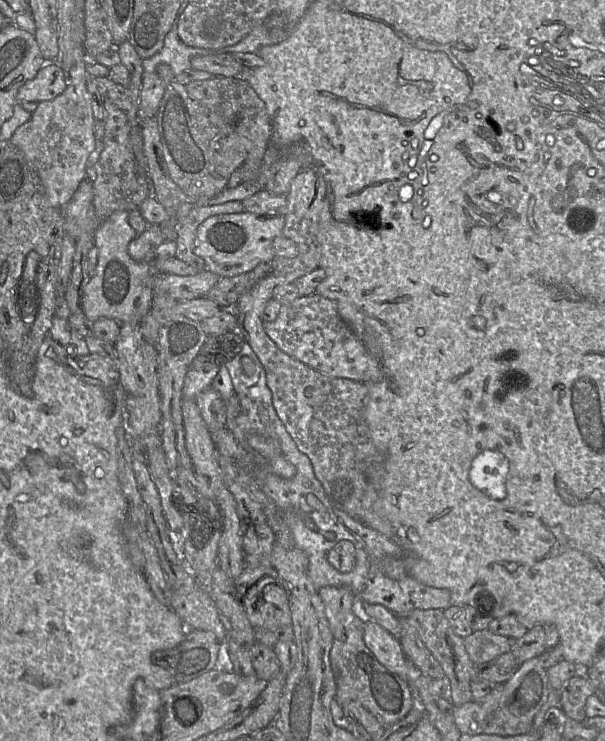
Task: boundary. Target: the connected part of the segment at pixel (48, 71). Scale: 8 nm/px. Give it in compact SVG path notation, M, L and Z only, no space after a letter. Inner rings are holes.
M46 62L36 76L24 83L17 92L17 102L53 100L66 89L66 73L58 62Z

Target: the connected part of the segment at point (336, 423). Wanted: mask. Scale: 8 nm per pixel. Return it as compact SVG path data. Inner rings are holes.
M314 166L303 169L293 180L286 194L287 209L282 233L296 243L298 254L291 258L274 256L271 261L253 269L253 284L236 304L237 330L260 360L277 415L299 451L310 459L329 502L334 508L358 519L368 485L368 471L385 468L383 456L375 447L365 420L368 387L363 382L324 375L292 358L266 334L262 319L276 286L293 283L319 267L321 249L317 232L325 195L325 180Z

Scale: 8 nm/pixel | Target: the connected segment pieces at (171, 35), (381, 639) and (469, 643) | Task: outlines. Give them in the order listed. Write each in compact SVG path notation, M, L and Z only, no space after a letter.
M176 18L171 30L165 36L164 46L161 49L161 51L150 58L146 58L146 59L142 60L143 70L144 70L144 73L154 73L154 72L156 72L159 64L167 64L170 66L174 75L178 75L178 74L180 74L186 70L190 70L192 68L191 59L193 57L208 56L208 55L214 54L216 51L222 51L222 48L213 51L213 50L207 50L207 49L203 49L203 48L191 47L191 46L186 45L185 43L183 43L178 36L177 18Z
M365 620L363 638L377 660L403 680L413 681L422 674L407 658L399 640L374 620Z
M489 629L473 631L463 639L466 651L476 666L492 662L500 655L512 650L513 640L493 634Z

